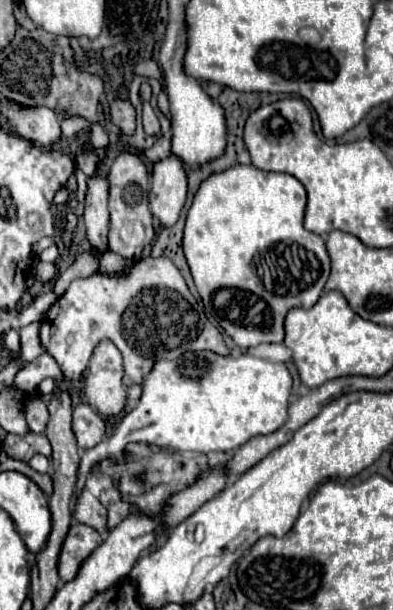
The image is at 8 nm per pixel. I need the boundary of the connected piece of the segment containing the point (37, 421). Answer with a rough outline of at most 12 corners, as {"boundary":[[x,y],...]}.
{"boundary":[[39,395],[25,399],[33,433],[45,431],[49,411]]}

